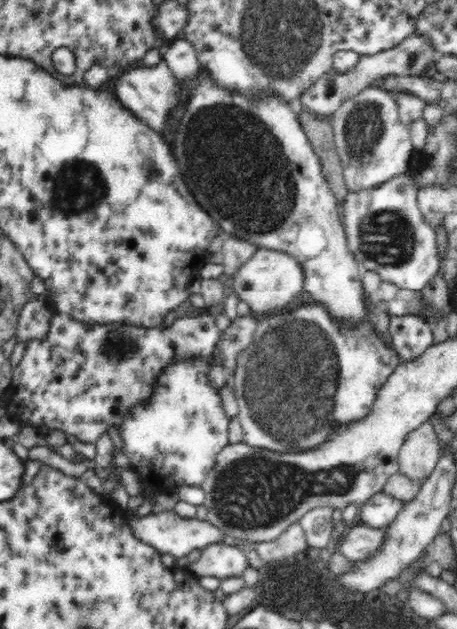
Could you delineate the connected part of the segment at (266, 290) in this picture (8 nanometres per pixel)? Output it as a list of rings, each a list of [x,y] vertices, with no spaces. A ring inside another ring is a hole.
[[[264,251],[256,253],[241,267],[233,279],[234,291],[240,300],[249,305],[250,314],[264,315],[276,313],[296,303],[306,291],[306,272],[304,266],[285,251]]]

